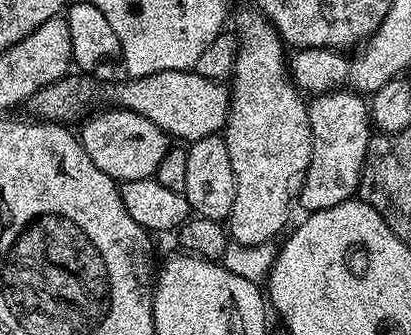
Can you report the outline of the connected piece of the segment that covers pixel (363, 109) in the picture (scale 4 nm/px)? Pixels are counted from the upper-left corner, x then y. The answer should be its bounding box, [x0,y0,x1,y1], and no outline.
[297,89,373,213]

